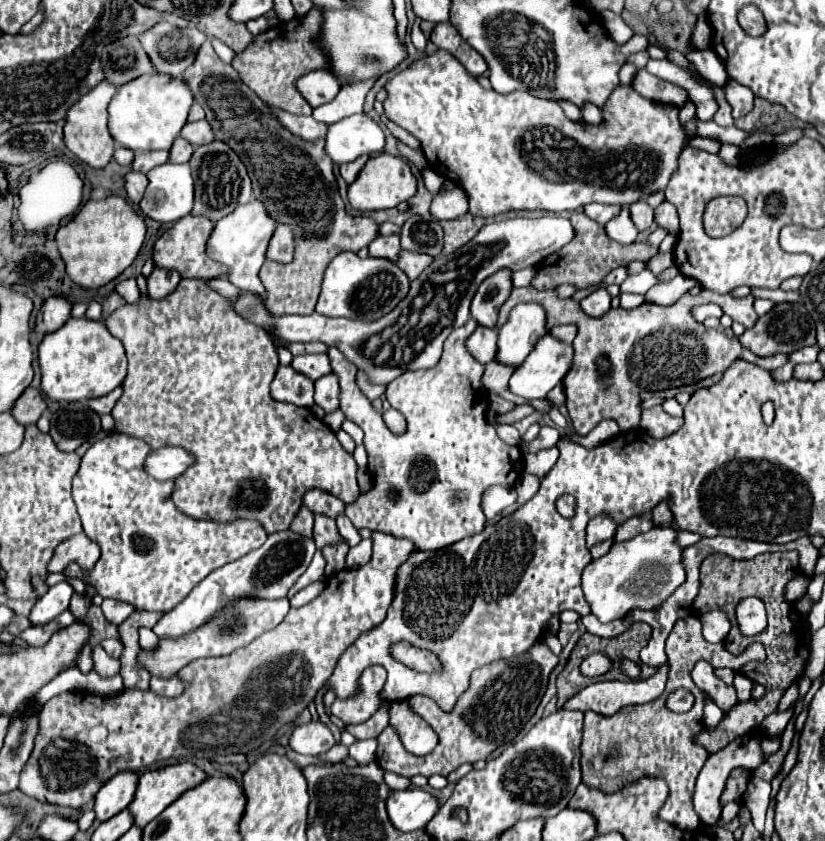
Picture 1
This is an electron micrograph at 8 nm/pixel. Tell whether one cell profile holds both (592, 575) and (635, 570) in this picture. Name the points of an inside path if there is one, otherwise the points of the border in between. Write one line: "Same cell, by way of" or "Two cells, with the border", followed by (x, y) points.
Same cell, by way of (613, 569)

